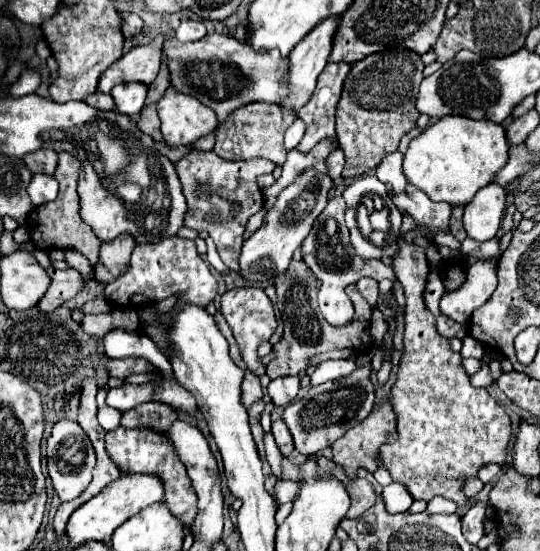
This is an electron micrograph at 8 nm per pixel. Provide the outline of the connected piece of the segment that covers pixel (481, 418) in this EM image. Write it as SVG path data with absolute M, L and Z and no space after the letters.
M399 238L399 254L393 258L393 272L401 280L405 290L405 354L401 358L401 368L397 382L391 390L393 408L397 414L399 440L395 444L381 446L381 462L389 470L393 482L403 484L415 500L429 502L435 496L453 500L459 508L467 506L469 498L463 492L465 478L477 476L487 464L505 464L507 446L511 442L513 430L511 420L505 410L489 396L485 388L473 388L469 374L461 366L461 354L451 352L449 342L435 328L435 316L429 312L423 300L423 292L429 278L429 262L425 258L425 248L417 244L407 244Z

